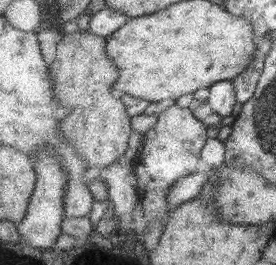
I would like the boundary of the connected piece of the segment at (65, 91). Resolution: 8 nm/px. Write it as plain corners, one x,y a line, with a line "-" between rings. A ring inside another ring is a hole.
75,30
64,35
56,43
56,55
51,63
51,72
55,81
55,92
59,102
73,109
73,112
61,123
61,134
88,160
89,167
102,171
128,151
128,141
132,132
132,119
127,105
114,95
115,83
119,81
121,71
107,50
108,39
96,37
88,30

